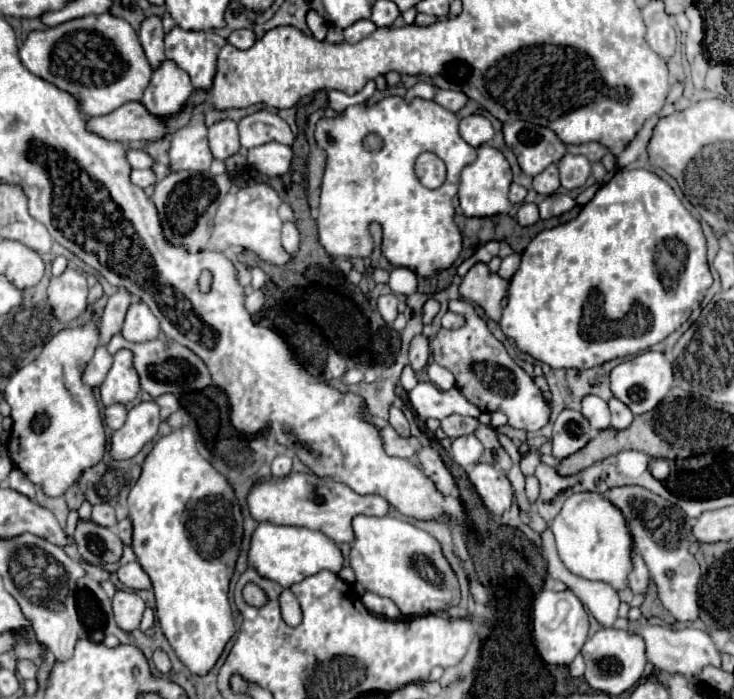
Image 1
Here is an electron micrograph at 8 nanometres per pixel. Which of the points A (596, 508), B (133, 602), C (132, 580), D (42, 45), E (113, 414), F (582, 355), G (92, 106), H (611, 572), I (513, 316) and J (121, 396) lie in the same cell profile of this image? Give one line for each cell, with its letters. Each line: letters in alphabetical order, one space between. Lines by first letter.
A H
B
C
D G
E
F I
J

